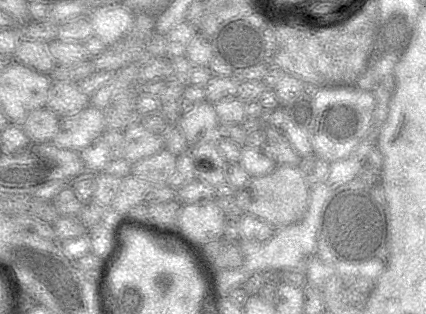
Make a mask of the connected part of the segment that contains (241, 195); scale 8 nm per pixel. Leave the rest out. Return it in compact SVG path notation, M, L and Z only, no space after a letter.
M276 165L268 174L263 176L250 176L245 184L236 190L235 199L244 214L252 214L274 228L282 228L297 223L305 217L309 207L309 185L299 166Z

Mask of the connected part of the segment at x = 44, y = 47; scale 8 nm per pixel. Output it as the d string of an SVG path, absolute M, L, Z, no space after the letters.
M23 37L13 54L15 63L24 64L42 74L50 74L55 68L55 61L48 44Z

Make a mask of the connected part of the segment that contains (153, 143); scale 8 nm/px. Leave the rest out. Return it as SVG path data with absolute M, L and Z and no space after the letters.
M139 122L124 130L124 159L134 163L164 148L161 135L146 130Z

